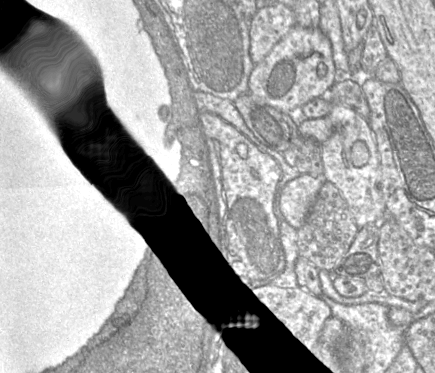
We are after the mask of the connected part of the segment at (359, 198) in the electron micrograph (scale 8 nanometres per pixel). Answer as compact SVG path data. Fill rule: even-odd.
M330 103L329 117L333 125L333 134L322 145L321 157L323 162L324 182L332 183L341 193L354 218L358 228L367 224L374 224L387 215L387 195L380 190L380 156L374 133L369 125L368 119L346 105ZM356 141L364 142L369 152L368 162L356 168L350 160L350 150Z

